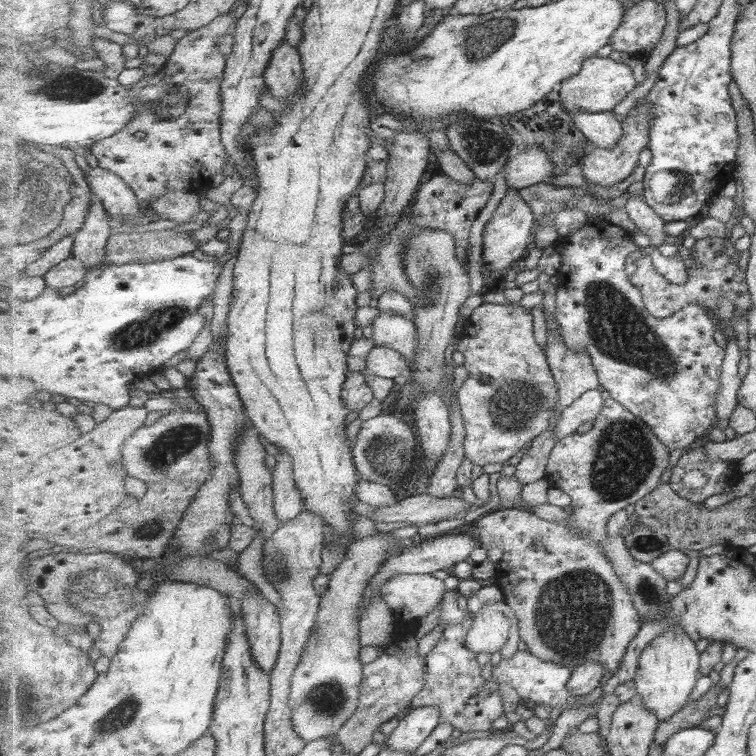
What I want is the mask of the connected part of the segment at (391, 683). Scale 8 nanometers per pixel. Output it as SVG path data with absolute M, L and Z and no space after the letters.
M409 634L395 639L403 650L401 653L385 653L364 665L359 708L336 734L345 751L359 754L361 750L365 750L373 742L373 732L377 732L381 724L395 718L405 706L412 704L413 698L426 686L427 663L426 657L419 654L419 638L415 634Z

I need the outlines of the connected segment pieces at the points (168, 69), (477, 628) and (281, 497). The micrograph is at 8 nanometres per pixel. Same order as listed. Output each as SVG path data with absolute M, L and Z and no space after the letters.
M225 14L217 17L207 26L199 30L188 31L175 45L172 55L166 64L155 75L145 75L132 87L132 93L137 94L139 108L137 117L131 119L125 130L104 138L94 144L90 150L98 159L98 166L121 177L127 185L136 192L138 200L145 207L152 200L167 193L183 189L200 192L213 174L223 172L225 162L228 162L227 150L221 140L222 84L227 67L227 57L218 50L219 37L237 31L238 15Z
M497 609L476 612L473 626L467 635L466 645L473 652L500 652L507 644L511 620Z
M280 449L276 455L277 466L273 475L273 510L282 523L295 520L305 510L303 494L297 489L292 461L289 455Z

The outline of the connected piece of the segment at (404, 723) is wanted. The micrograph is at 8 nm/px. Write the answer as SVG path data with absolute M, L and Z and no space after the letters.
M429 705L411 708L387 738L386 747L416 754L417 749L441 724L441 707Z

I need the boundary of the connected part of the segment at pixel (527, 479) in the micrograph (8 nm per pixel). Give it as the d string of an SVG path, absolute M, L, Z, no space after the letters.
M559 416L552 417L550 430L531 442L530 450L523 454L520 462L516 465L514 476L523 485L545 479L549 455L551 455L555 444L557 444L554 438L554 431L556 428L556 420L558 420Z

